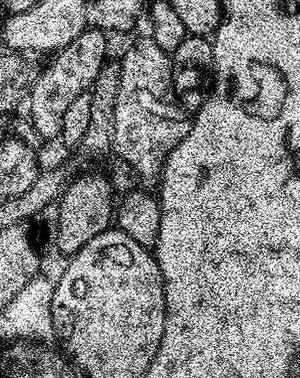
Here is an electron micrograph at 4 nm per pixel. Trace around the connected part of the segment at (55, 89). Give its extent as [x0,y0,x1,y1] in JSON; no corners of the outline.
[29,29,108,140]

